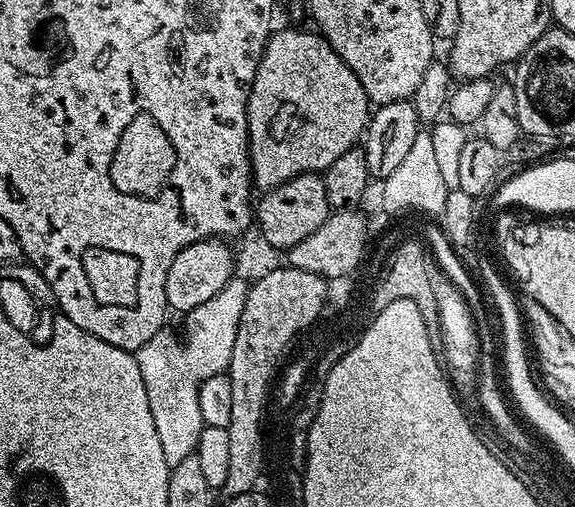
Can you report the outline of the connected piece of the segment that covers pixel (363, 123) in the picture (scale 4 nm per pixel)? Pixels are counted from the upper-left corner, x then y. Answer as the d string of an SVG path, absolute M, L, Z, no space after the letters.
M288 27L285 31L273 30L248 94L248 156L253 184L257 188L271 189L281 187L299 175L324 172L338 161L338 157L363 140L369 118L370 104L366 89L362 89L362 81L354 77L354 69L334 53L323 35L312 29L295 31Z

